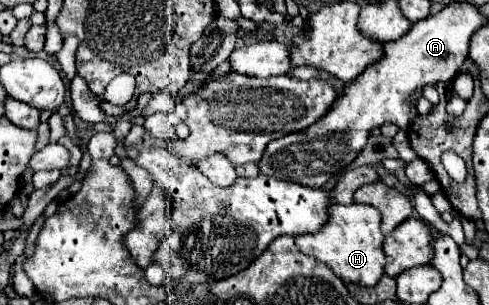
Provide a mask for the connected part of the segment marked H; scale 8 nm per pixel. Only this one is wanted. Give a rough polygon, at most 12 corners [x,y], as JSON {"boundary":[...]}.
{"boundary":[[334,203],[318,233],[296,247],[346,283],[384,275],[382,215]]}

